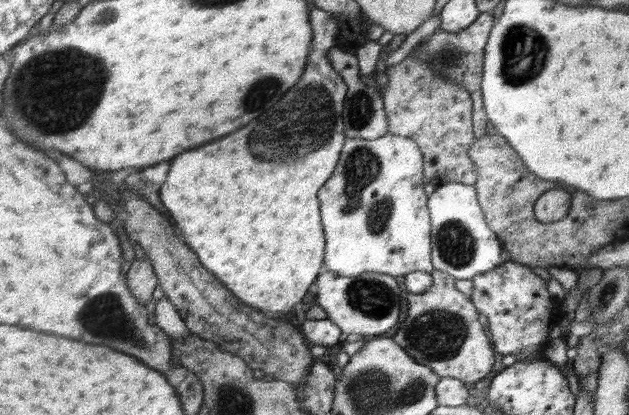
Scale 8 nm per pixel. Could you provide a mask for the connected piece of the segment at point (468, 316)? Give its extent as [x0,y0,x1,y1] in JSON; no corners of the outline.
[392,269,494,384]

